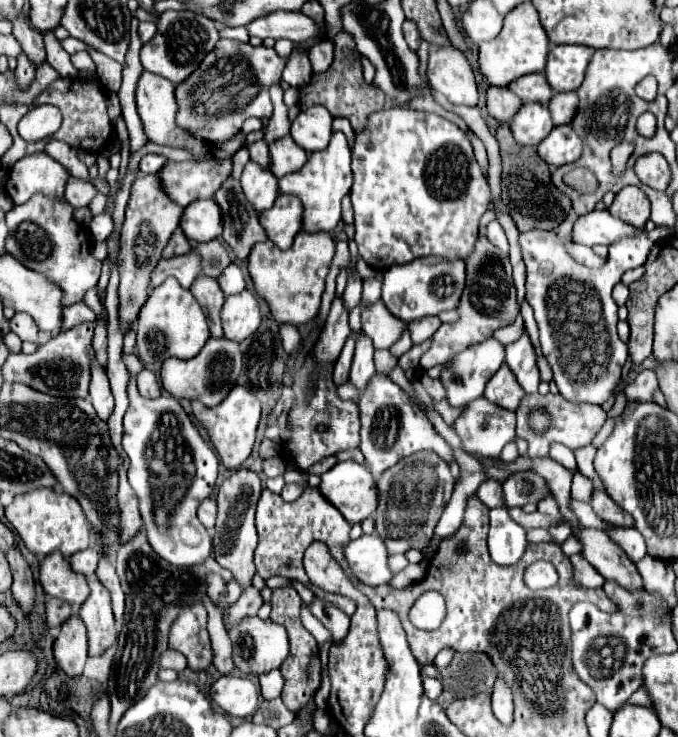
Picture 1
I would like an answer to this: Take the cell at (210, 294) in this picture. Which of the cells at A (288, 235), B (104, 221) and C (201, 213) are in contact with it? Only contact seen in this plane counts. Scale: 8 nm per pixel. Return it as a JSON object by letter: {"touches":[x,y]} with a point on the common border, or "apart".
{"A":"apart","B":"apart","C":"apart"}

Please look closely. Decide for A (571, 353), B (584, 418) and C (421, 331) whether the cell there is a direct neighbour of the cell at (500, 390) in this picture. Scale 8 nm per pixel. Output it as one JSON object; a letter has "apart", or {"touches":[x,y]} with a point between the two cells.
{"A":"apart","B":{"touches":[519,402]},"C":"apart"}

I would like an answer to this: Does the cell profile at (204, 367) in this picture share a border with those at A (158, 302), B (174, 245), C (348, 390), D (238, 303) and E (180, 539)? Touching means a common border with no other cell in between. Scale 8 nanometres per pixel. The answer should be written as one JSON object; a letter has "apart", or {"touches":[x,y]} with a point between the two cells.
{"A":{"touches":[189,358]},"B":"apart","C":"apart","D":{"touches":[230,339]},"E":{"touches":[172,396]}}

